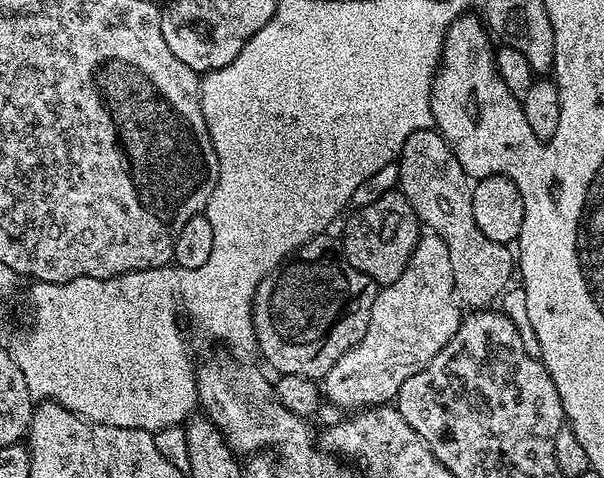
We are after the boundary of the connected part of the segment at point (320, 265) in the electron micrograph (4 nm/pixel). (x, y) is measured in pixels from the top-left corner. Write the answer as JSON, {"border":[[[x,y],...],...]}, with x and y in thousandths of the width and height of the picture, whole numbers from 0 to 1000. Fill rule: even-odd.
{"border":[[[531,492],[508,504],[490,536],[477,540],[470,552],[449,563],[427,592],[417,628],[417,674],[424,695],[424,728],[429,745],[437,745],[457,770],[459,782],[478,780],[518,793],[533,793],[606,701],[613,676],[613,651],[626,611],[613,575],[599,575],[570,538],[561,519],[550,521],[541,510],[541,494]]]}

